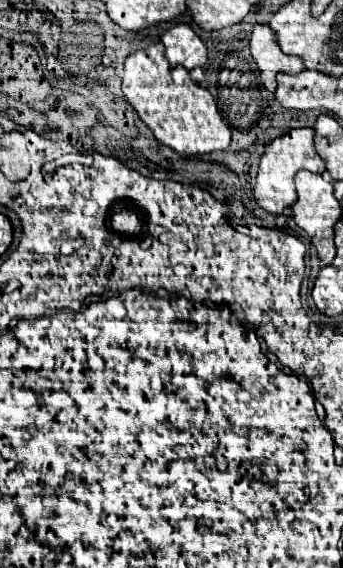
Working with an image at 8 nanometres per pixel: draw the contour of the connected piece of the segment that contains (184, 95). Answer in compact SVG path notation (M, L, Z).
M160 42L126 58L122 78L124 98L138 112L140 120L154 132L154 138L178 152L182 158L210 154L230 146L230 128L218 112L212 94L190 80L184 68L170 68Z

